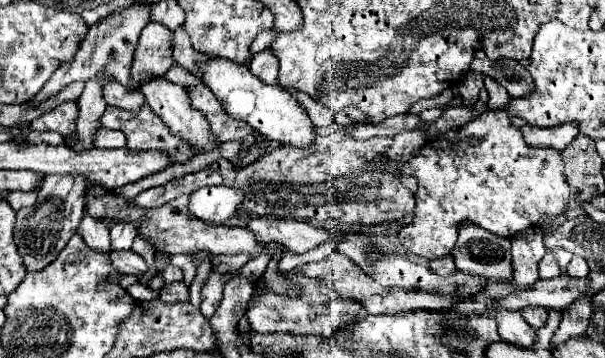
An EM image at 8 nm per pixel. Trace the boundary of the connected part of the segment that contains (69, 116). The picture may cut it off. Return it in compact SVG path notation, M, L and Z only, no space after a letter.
M60 103L56 109L32 121L30 131L56 131L62 137L72 137L76 133L76 119L78 119L78 105Z

